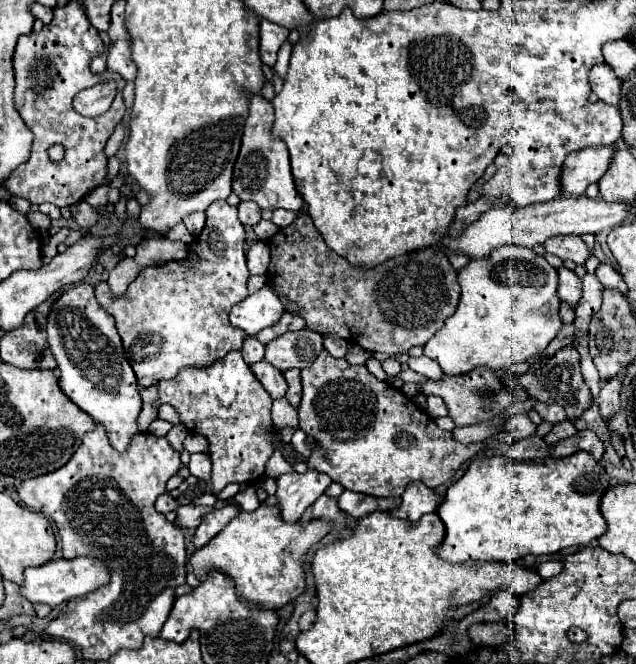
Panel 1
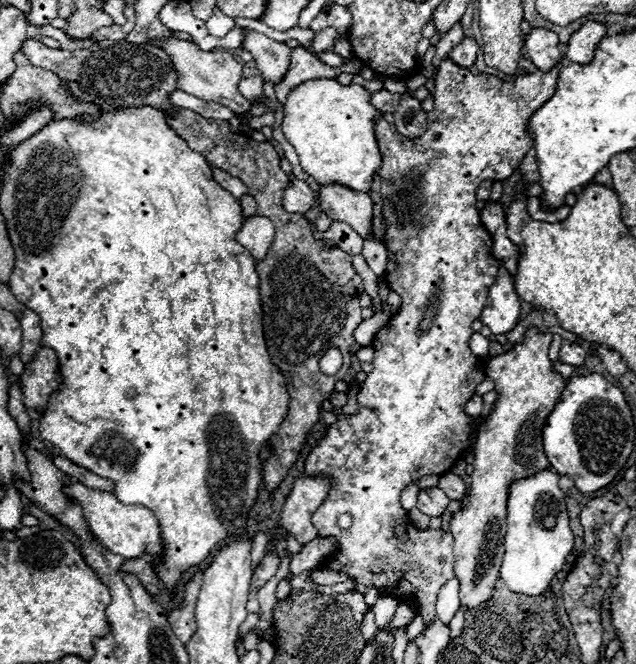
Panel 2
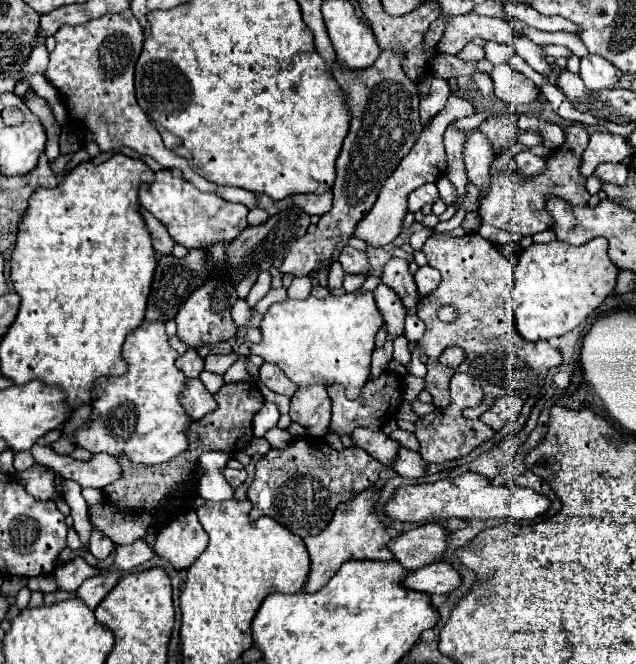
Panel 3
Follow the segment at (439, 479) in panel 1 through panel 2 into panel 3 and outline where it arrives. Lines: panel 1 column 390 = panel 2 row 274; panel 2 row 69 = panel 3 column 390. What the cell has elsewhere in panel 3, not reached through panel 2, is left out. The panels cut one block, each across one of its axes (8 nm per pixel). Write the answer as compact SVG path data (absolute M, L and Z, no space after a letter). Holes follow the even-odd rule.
M354 428L350 432L350 438L356 446L368 450L372 456L376 456L384 466L392 466L394 458L396 458L396 452L400 448L400 444L396 440L392 440L390 436L386 436L384 432L376 430L368 430L368 428ZM366 490L360 492L354 500L348 500L336 508L336 514L318 536L304 538L304 544L310 554L310 574L304 584L304 592L318 592L336 572L338 568L348 560L374 560L374 562L390 562L392 552L388 550L384 524L374 514L372 504L376 502L376 492Z

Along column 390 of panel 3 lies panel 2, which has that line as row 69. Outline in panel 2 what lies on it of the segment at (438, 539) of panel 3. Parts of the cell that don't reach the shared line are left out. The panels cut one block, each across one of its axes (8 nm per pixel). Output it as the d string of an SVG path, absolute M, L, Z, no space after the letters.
M534 28L526 40L524 40L524 48L530 56L530 60L534 62L536 68L540 68L542 72L550 72L556 64L560 64L564 60L564 54L560 52L560 42L558 36L550 30L544 28Z

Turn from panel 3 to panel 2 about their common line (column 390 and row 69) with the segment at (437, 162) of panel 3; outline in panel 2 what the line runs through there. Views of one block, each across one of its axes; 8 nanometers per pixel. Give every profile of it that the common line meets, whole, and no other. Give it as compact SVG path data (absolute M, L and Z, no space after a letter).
M178 38L148 40L146 44L154 44L154 46L162 48L168 54L168 58L174 62L174 70L178 74L178 90L194 94L206 102L218 102L238 114L246 114L248 108L252 106L252 102L244 100L238 92L238 82L242 78L242 64L238 64L232 54L228 54L224 50L204 52L198 46L194 46L186 40L178 40Z

